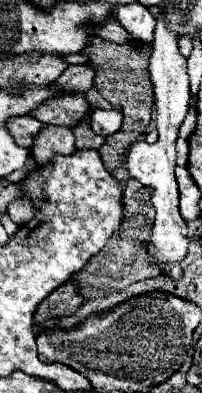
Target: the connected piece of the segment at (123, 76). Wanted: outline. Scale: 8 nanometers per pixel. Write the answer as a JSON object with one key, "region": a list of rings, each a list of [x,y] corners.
{"region":[[[93,38],[91,46],[83,50],[83,54],[89,56],[89,66],[97,70],[97,78],[93,80],[93,88],[97,88],[107,102],[113,106],[121,108],[123,112],[123,126],[105,138],[105,144],[99,148],[101,160],[105,168],[111,172],[121,160],[125,160],[125,150],[137,142],[143,134],[145,128],[151,122],[151,112],[153,112],[153,86],[149,82],[149,52],[151,44],[146,44],[137,40],[128,41],[127,44],[115,44],[103,38]]]}

